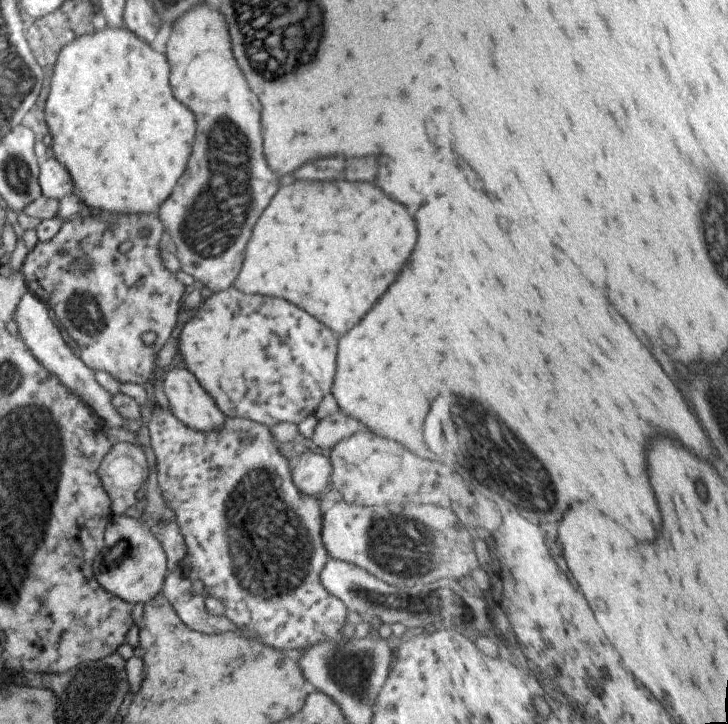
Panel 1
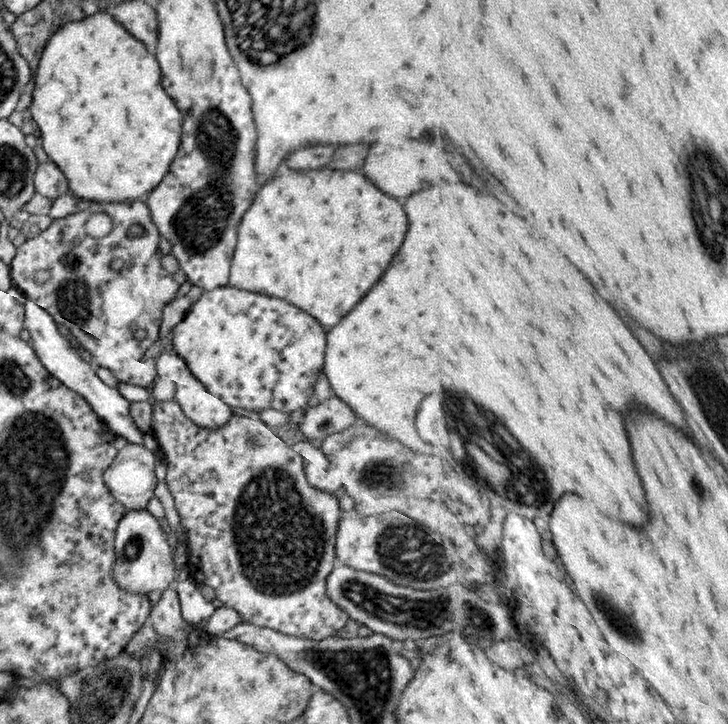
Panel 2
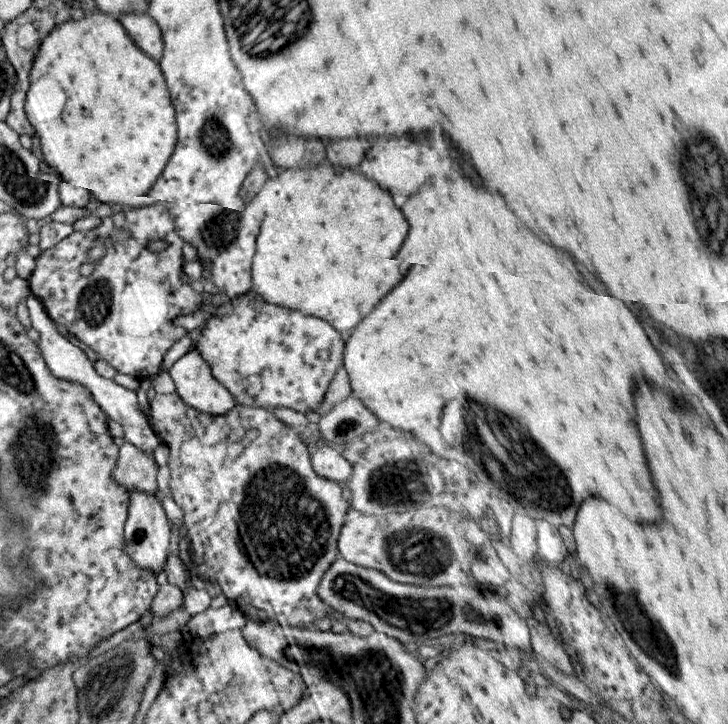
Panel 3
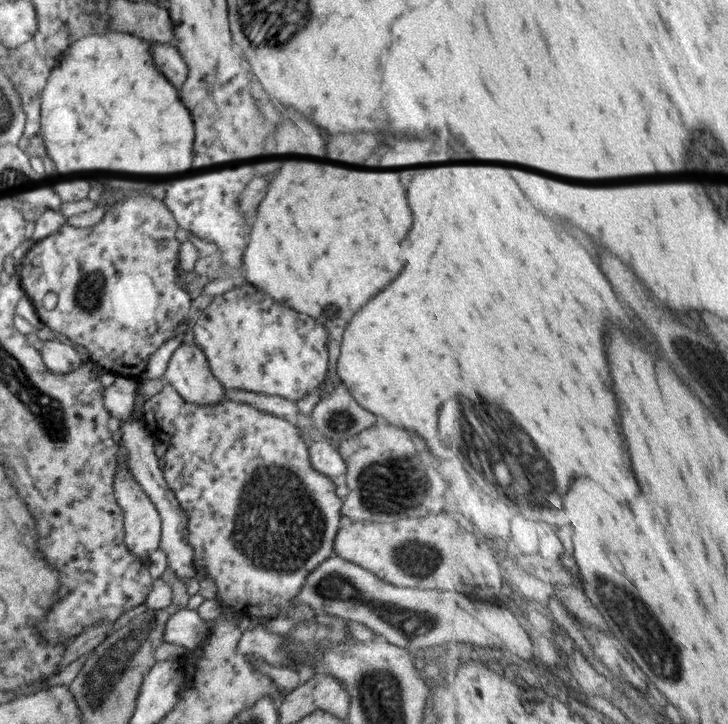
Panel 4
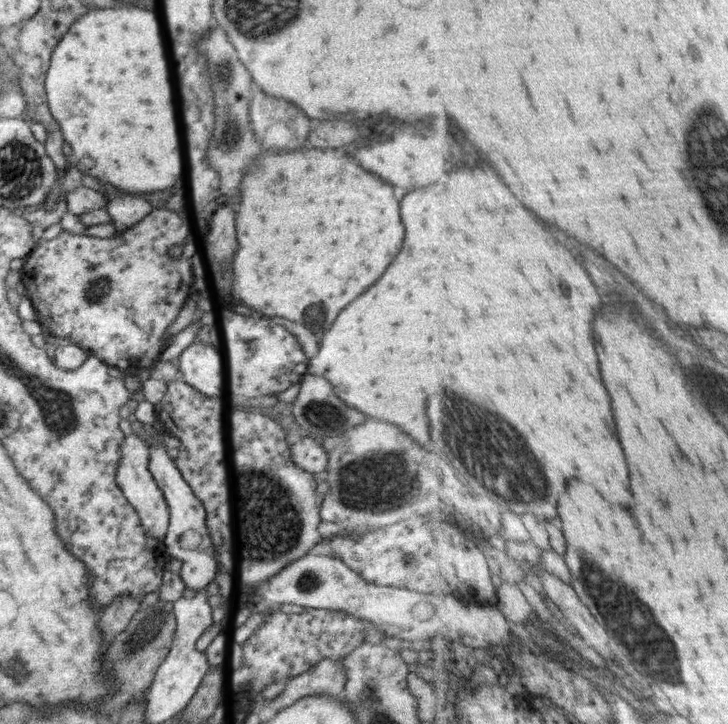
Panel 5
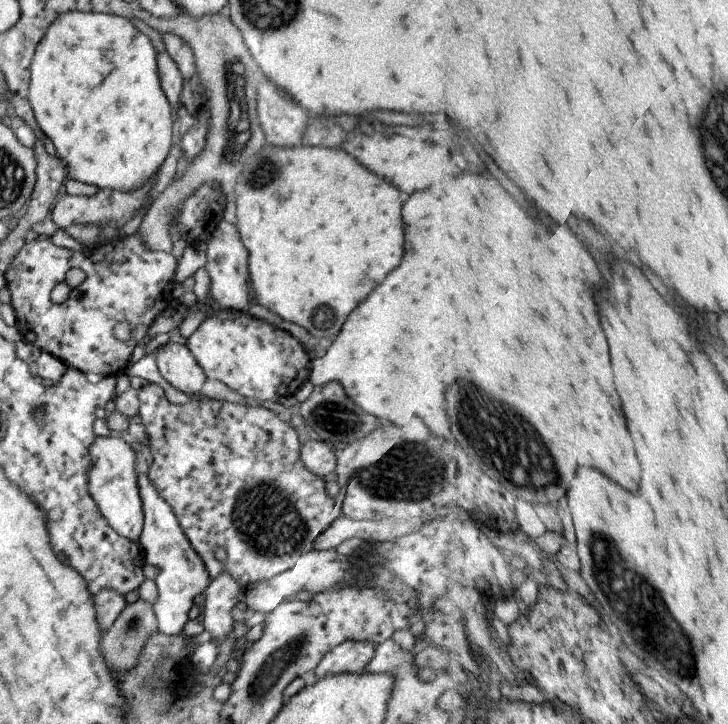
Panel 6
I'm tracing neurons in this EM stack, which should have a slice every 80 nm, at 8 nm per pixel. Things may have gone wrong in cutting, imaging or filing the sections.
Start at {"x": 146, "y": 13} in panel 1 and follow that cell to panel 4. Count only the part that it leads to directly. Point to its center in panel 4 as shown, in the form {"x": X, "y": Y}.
{"x": 168, "y": 61}

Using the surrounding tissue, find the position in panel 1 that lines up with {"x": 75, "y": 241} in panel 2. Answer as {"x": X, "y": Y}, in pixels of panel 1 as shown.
{"x": 84, "y": 246}

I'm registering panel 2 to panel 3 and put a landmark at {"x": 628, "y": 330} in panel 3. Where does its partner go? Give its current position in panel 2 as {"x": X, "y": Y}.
{"x": 608, "y": 324}

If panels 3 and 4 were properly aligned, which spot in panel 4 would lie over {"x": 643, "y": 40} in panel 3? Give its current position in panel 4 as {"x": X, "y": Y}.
{"x": 649, "y": 44}

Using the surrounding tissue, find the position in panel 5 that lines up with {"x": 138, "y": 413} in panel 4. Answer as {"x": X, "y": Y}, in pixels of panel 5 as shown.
{"x": 149, "y": 410}

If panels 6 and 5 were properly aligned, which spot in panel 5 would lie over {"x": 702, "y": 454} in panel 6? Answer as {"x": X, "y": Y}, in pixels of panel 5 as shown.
{"x": 693, "y": 461}

